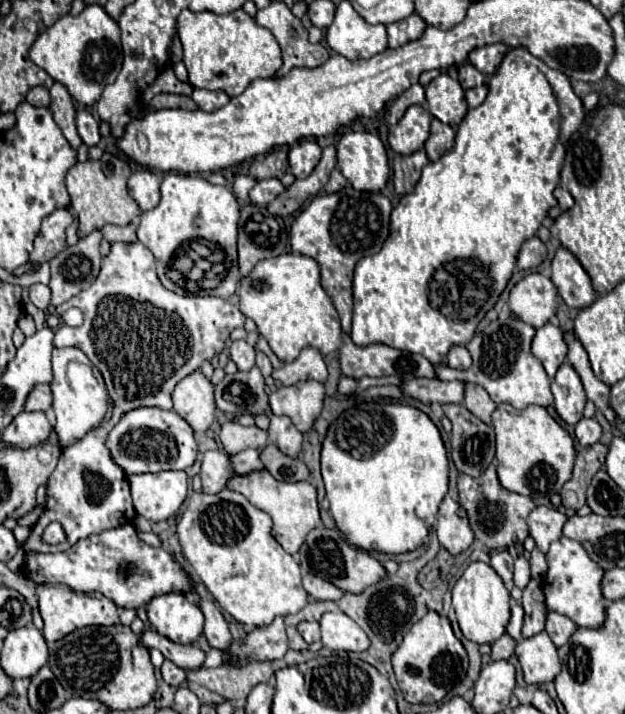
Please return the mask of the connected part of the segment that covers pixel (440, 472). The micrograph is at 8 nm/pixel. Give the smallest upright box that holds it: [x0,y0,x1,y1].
[321,402,449,554]

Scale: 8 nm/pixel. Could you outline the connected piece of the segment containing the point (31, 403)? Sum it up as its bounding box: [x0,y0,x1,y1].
[25,384,51,412]

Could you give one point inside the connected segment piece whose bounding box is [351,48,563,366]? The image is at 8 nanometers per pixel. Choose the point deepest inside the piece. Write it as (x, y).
(481, 201)

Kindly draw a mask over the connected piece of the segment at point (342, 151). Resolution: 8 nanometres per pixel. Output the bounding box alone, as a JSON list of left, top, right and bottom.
[337,132,389,192]

